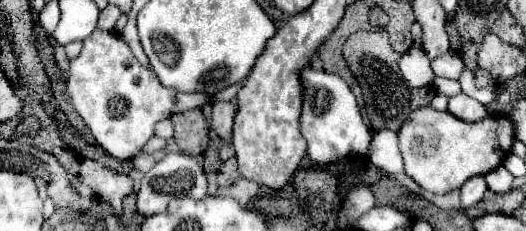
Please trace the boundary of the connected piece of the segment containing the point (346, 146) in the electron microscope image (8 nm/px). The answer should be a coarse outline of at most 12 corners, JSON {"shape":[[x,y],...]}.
{"shape":[[299,72],[313,162],[367,154],[371,132],[337,74]]}

